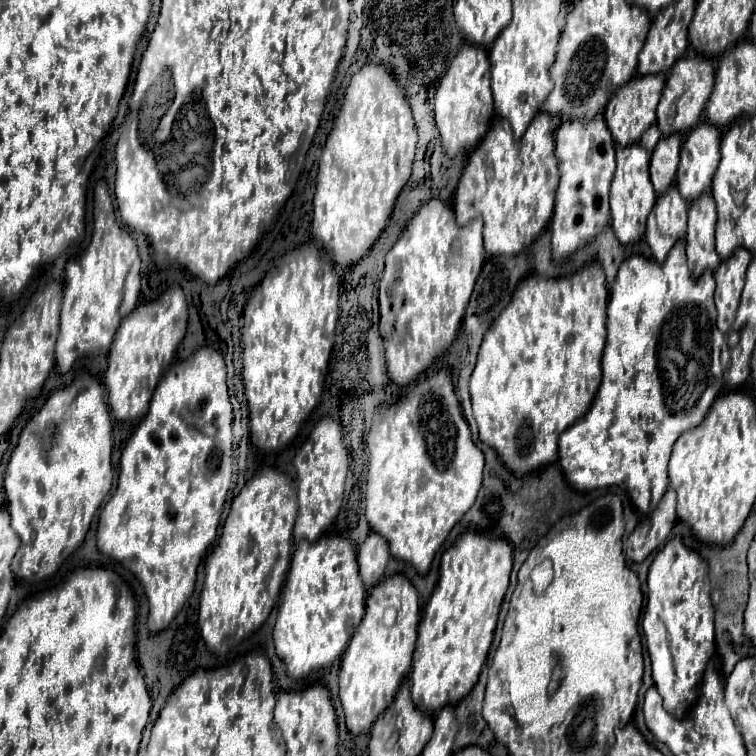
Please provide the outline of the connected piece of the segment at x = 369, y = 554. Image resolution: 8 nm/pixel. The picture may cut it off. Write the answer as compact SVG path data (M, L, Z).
M370 532L366 540L358 546L358 564L360 564L360 576L364 580L366 588L372 588L384 578L384 570L388 564L390 552L386 540L378 536L378 532Z

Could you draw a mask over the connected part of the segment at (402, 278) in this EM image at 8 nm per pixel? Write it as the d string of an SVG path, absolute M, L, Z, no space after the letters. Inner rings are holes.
M432 198L422 204L406 224L398 242L386 254L386 266L380 280L380 334L386 344L388 374L398 386L406 386L416 380L434 362L434 358L452 344L482 264L484 248L480 216L472 218L464 226L458 226L452 206Z

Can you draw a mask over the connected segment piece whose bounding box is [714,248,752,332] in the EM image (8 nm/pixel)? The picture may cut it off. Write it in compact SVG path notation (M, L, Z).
M738 248L738 252L734 252L732 258L722 260L720 266L714 270L716 278L714 302L718 310L718 328L722 332L728 332L734 322L734 314L740 302L740 292L744 286L744 276L750 260L752 260L750 252L746 252L746 248Z

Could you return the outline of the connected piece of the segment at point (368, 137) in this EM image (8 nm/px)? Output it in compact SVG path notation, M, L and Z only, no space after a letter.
M364 64L350 80L344 104L326 138L314 194L314 238L340 266L362 258L384 230L394 200L410 178L416 126L404 90L378 64Z

